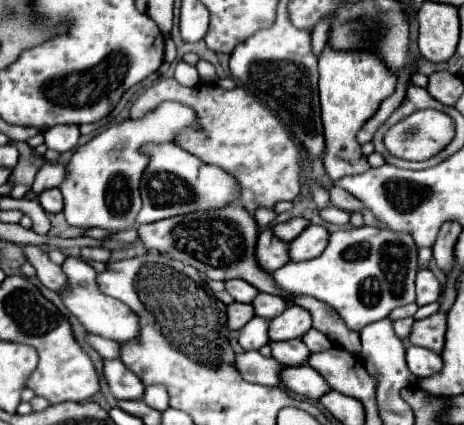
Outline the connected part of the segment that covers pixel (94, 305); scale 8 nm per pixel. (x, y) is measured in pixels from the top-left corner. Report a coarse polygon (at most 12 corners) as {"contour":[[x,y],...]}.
{"contour":[[66,258],[66,308],[90,334],[138,340],[138,316],[98,290],[96,270]]}

